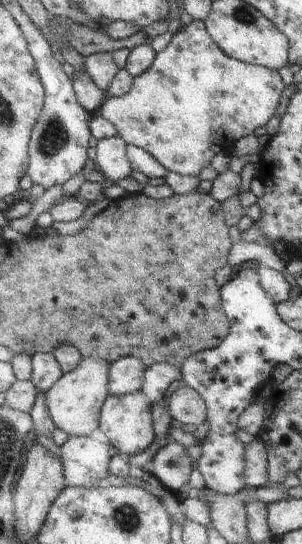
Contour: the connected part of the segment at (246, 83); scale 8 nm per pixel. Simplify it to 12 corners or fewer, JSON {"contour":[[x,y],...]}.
{"contour":[[193,20],[98,115],[198,178],[276,115],[278,70]]}

